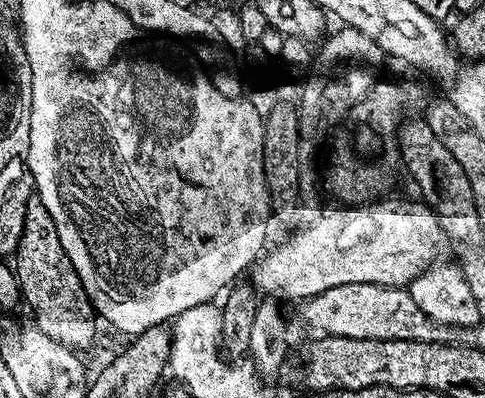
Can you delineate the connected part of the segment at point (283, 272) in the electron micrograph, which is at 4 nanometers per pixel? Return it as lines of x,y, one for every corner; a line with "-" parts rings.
392,197
343,207
335,220
316,225
302,238
271,247
253,265
250,280
254,288
276,300
307,300
345,284
410,286
435,263
436,244
445,239
444,227
423,201

